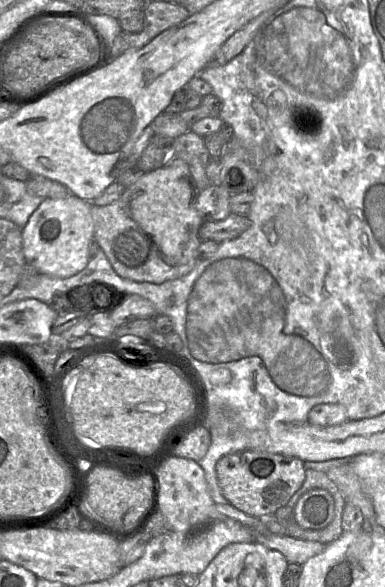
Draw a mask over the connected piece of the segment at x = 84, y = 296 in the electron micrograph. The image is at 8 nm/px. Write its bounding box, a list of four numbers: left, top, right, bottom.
[67,283,119,316]

